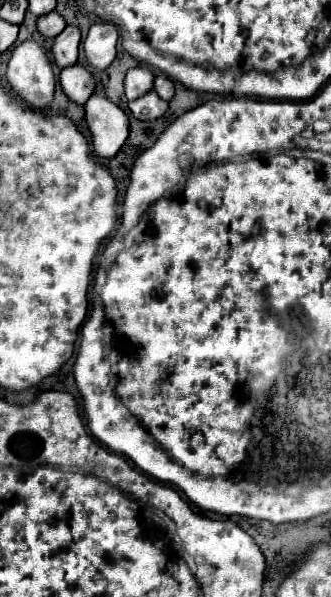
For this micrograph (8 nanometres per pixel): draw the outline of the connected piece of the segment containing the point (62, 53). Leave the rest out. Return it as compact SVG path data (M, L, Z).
M65 27L53 41L51 53L53 53L53 61L57 63L57 67L65 69L77 63L77 49L79 49L79 29L77 27Z

